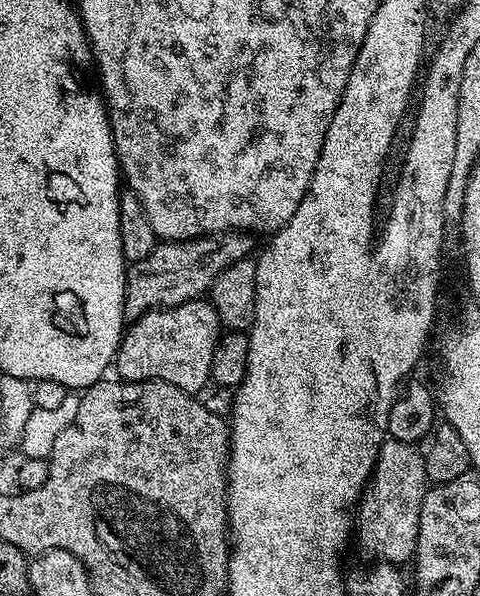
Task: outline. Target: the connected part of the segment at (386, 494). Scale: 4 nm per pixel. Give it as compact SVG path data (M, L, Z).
M385 439L384 445L376 459L376 465L372 471L372 478L368 487L364 490L358 505L358 540L360 544L373 557L376 562L404 566L416 555L416 543L418 542L418 522L422 514L422 502L426 491L426 466L424 465L424 452L417 445L407 444L401 440Z

